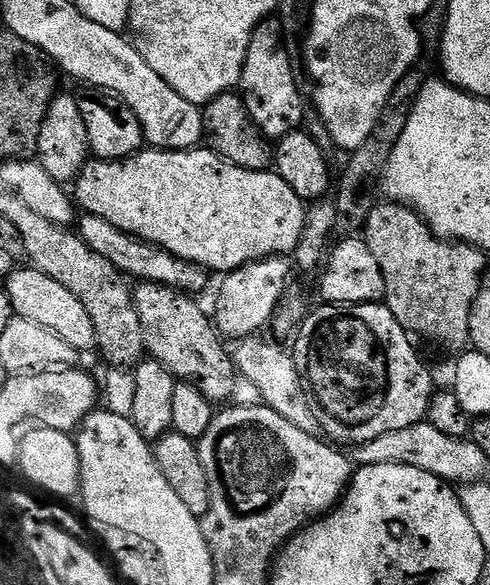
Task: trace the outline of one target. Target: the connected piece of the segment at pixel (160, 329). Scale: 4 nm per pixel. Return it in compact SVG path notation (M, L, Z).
M165 284L135 285L132 301L136 304L138 322L142 324L145 353L157 360L177 381L194 384L208 400L232 400L238 375L229 349L215 323L195 304L191 295L177 292Z

